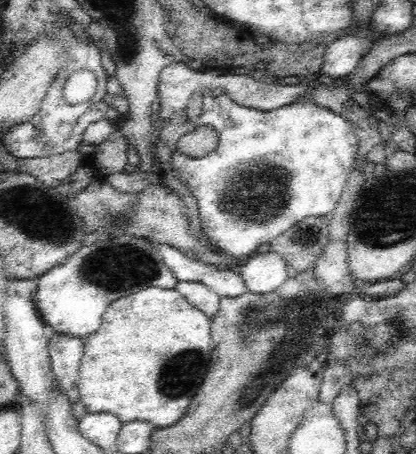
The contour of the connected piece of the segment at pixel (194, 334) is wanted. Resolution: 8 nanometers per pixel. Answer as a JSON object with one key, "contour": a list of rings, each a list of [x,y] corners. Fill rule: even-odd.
{"contour":[[[151,286],[115,300],[105,310],[101,328],[85,342],[85,356],[80,360],[76,382],[79,403],[86,412],[110,412],[123,423],[143,421],[155,428],[175,424],[189,409],[210,363],[210,322],[211,319],[189,304],[176,288]]]}

